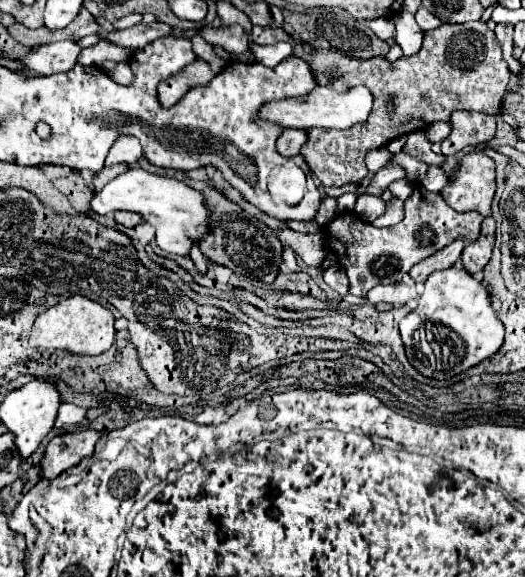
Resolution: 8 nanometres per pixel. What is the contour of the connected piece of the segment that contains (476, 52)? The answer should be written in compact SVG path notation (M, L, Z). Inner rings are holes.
M475 21L475 23L465 23L465 25L441 25L433 31L425 31L425 39L423 39L423 47L411 55L411 57L399 57L397 61L387 61L385 57L373 57L373 59L353 59L349 55L343 53L335 53L335 51L327 51L327 49L313 49L313 53L307 53L303 49L301 41L295 41L293 37L289 37L281 27L273 27L273 29L261 29L261 27L253 27L253 31L249 33L249 39L255 45L275 45L279 41L289 41L293 45L293 57L303 59L309 69L313 69L313 77L317 81L317 85L321 87L329 87L335 91L347 91L355 85L365 85L371 95L373 95L373 113L369 115L369 119L365 123L357 123L345 131L337 131L337 129L307 129L307 141L301 147L301 155L307 161L311 173L315 173L321 183L325 187L343 187L347 183L361 183L367 177L367 167L365 167L365 155L375 149L375 147L383 147L389 141L415 133L415 131L423 131L427 129L427 125L435 123L435 121L449 121L453 111L479 111L485 115L499 115L501 111L501 101L503 101L503 93L505 87L509 83L509 69L507 63L501 57L501 43L497 41L495 33L487 27L487 23L483 21ZM393 101L393 111L387 111L387 103Z

